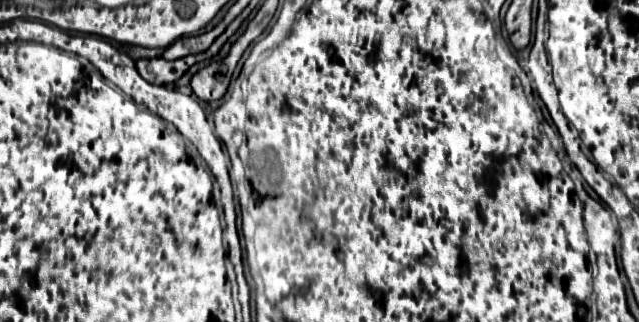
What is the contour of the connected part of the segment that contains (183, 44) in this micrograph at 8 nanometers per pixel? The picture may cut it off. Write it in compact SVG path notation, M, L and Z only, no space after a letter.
M223 19L223 21L217 23L211 31L205 31L205 33L201 33L201 35L189 35L189 37L177 39L175 43L171 43L171 47L165 49L163 59L173 61L173 59L181 59L181 57L185 57L185 55L191 55L191 53L199 53L199 51L209 49L209 45L225 31L225 27L227 27L227 21Z

